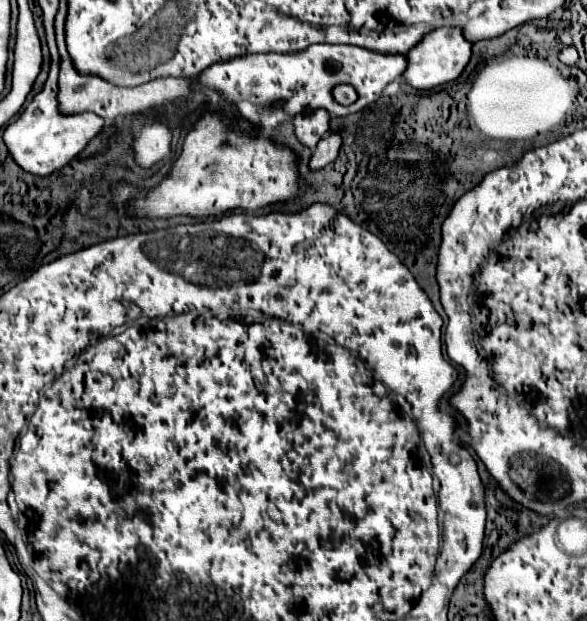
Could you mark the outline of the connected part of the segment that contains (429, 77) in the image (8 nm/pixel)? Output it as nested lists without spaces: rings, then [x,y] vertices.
[[[439,28],[427,34],[419,42],[419,46],[411,48],[411,54],[405,54],[405,58],[407,58],[407,70],[403,74],[405,84],[413,86],[415,90],[429,90],[445,82],[457,80],[461,76],[471,58],[471,42],[463,38],[463,32],[459,28]]]

